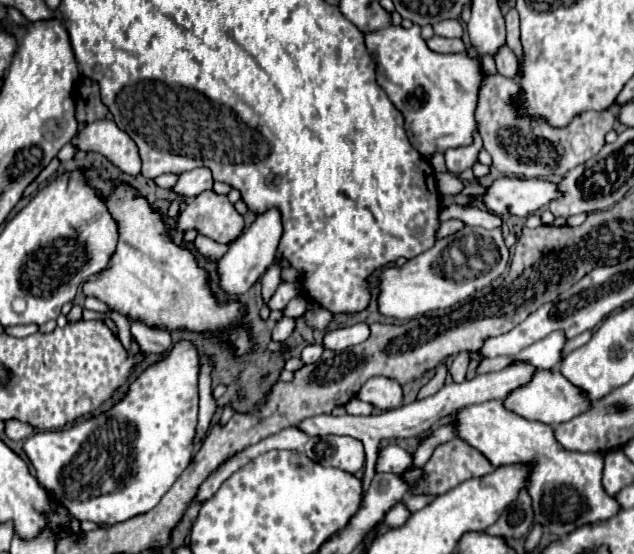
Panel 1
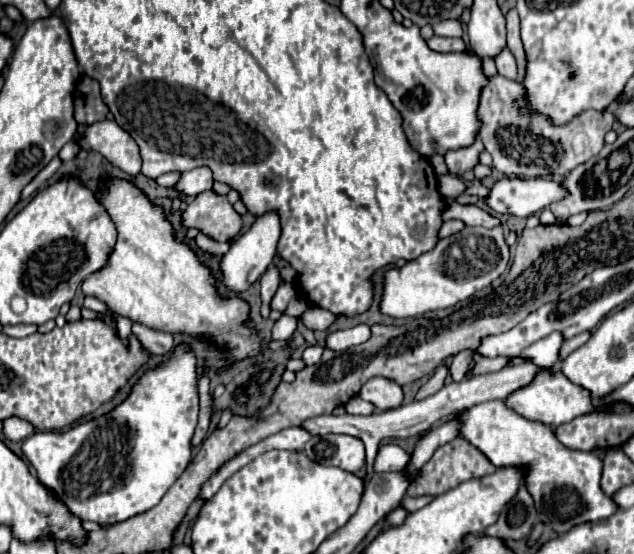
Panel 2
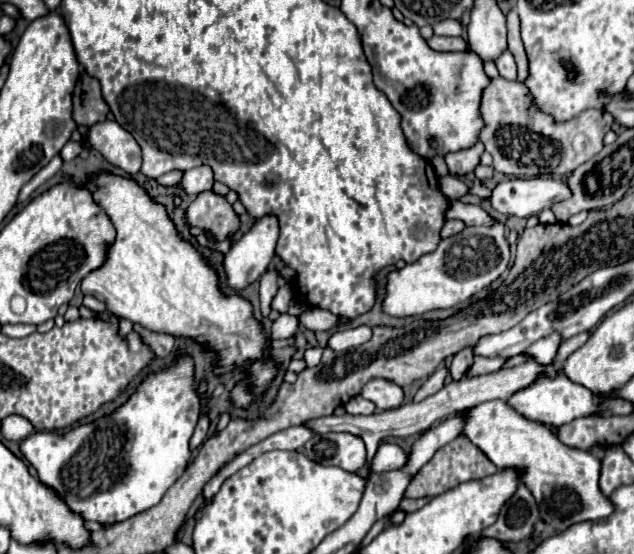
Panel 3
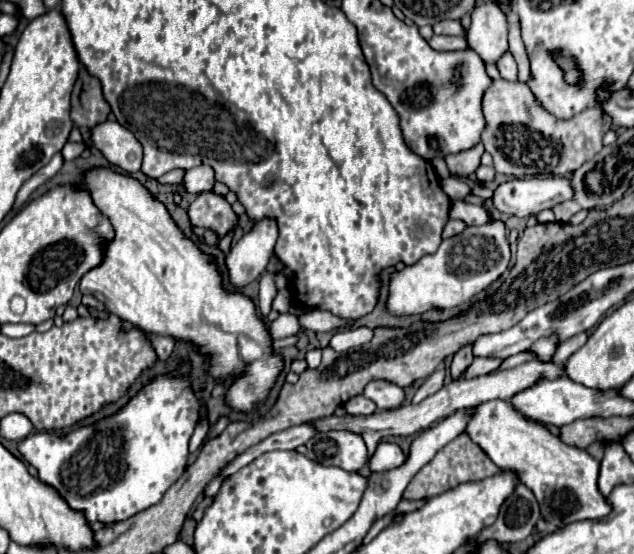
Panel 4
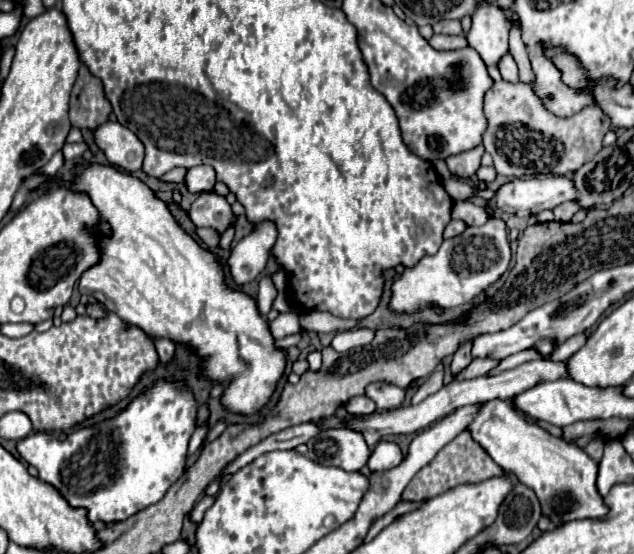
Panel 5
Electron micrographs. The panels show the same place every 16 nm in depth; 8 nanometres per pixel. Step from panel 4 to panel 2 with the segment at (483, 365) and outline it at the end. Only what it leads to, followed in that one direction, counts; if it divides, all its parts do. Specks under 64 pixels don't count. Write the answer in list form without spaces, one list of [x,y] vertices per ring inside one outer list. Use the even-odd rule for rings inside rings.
[[[478,356],[478,358],[476,358],[474,374],[488,374],[488,372],[502,370],[510,360],[512,360],[512,358],[506,358],[506,356],[498,356],[498,358],[484,358],[484,356]]]

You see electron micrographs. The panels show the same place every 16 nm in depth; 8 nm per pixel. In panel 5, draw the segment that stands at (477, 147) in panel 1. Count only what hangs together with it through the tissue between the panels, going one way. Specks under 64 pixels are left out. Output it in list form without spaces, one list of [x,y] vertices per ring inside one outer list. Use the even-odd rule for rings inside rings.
[[[476,146],[472,150],[466,150],[466,152],[460,152],[460,154],[454,154],[454,156],[448,156],[446,158],[446,164],[448,164],[448,170],[452,172],[452,176],[456,178],[470,178],[472,174],[476,174],[478,166],[480,166],[480,158],[484,154],[484,146]]]

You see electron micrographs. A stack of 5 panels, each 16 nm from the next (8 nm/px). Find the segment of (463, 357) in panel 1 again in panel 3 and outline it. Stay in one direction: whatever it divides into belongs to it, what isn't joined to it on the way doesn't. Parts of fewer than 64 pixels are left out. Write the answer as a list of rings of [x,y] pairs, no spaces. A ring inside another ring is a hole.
[[[464,348],[464,350],[460,350],[460,352],[454,356],[454,360],[452,360],[452,364],[450,364],[450,374],[452,374],[452,378],[454,378],[456,382],[462,380],[464,374],[468,372],[468,368],[470,368],[470,364],[472,364],[472,358],[474,358],[474,352],[472,352],[470,348]]]

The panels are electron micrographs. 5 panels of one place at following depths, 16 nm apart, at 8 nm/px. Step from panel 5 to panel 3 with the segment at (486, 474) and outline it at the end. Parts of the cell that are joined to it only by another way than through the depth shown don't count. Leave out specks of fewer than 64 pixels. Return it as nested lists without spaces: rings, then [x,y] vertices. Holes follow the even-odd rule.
[[[458,436],[456,440],[448,442],[446,446],[442,446],[434,458],[424,466],[420,468],[420,472],[412,478],[408,490],[406,490],[406,496],[410,498],[420,498],[420,496],[438,496],[438,494],[444,494],[446,490],[450,488],[456,488],[458,484],[462,482],[468,482],[468,480],[478,480],[478,478],[484,478],[484,476],[490,476],[492,472],[496,472],[498,468],[484,456],[484,452],[480,452],[472,442],[464,440],[464,436]]]

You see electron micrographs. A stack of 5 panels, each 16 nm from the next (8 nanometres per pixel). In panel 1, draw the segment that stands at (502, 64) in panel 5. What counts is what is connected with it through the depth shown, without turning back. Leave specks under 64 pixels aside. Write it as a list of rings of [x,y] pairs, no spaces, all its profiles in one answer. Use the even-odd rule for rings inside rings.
[[[508,44],[500,46],[500,50],[494,54],[496,60],[496,70],[506,76],[506,78],[514,78],[516,70],[518,70],[518,60],[514,56],[514,52],[508,48]]]

